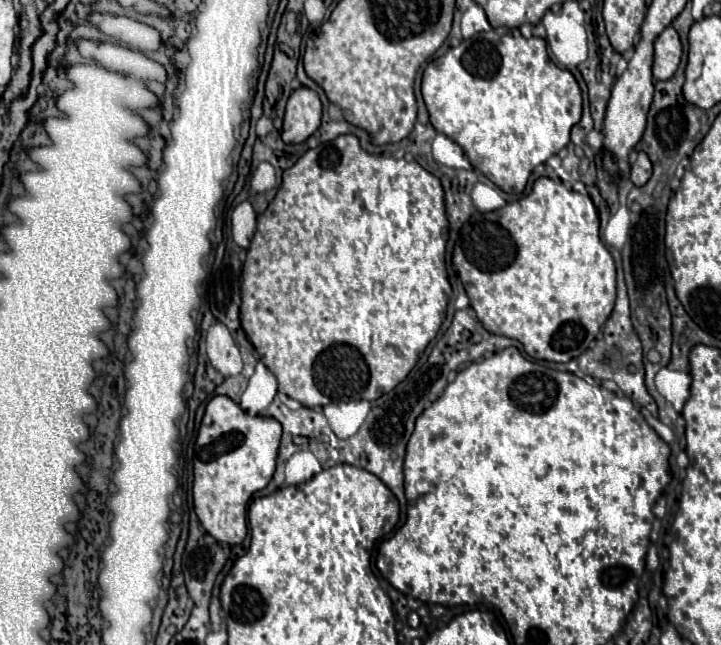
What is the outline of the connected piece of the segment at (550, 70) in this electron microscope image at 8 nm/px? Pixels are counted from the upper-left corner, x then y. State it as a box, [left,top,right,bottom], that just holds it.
[422,31,582,193]

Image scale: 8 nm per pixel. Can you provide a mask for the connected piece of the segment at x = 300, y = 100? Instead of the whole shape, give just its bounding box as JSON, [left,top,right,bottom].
[280,87,322,143]

